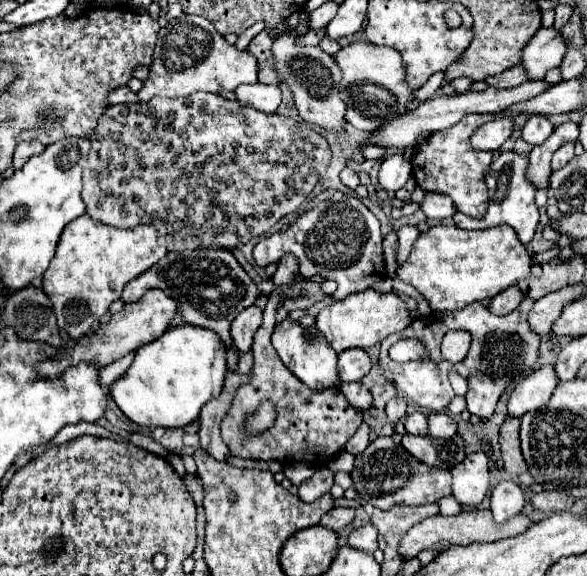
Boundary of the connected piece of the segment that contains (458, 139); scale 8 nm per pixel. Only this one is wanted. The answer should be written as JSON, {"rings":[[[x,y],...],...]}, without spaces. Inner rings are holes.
{"rings":[[[467,115],[457,125],[449,127],[445,131],[433,133],[427,139],[427,143],[423,147],[419,147],[413,155],[413,175],[419,183],[419,187],[425,191],[449,195],[453,199],[457,211],[477,217],[477,219],[483,219],[485,209],[487,209],[489,191],[485,185],[485,173],[493,161],[493,155],[489,151],[471,149],[469,137],[479,125],[483,125],[491,119],[495,119],[495,115]]]}

